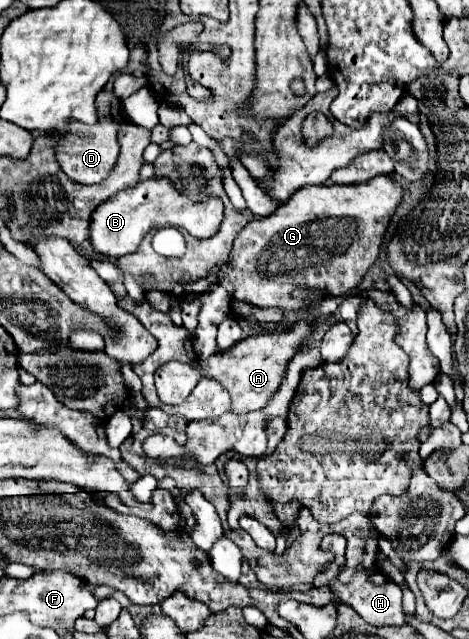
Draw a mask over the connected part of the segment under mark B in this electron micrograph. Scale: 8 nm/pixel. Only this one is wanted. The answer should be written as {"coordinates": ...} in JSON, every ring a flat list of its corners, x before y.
{"coordinates":[[150,177,134,187,122,189,118,195,98,205,90,223,90,241,98,255,122,257,136,251,142,237,154,227,172,225,178,229,188,229,188,233,192,233,194,237,206,239,208,235,214,235,214,229,218,229,218,223,222,221,222,211,224,205,218,197,208,197,200,203,194,203,172,179]]}

